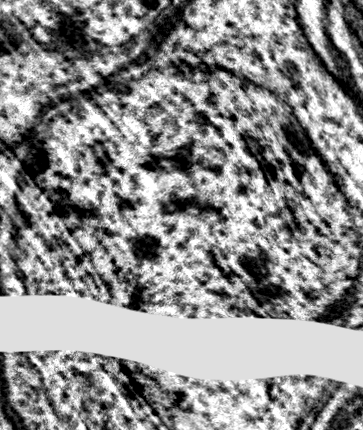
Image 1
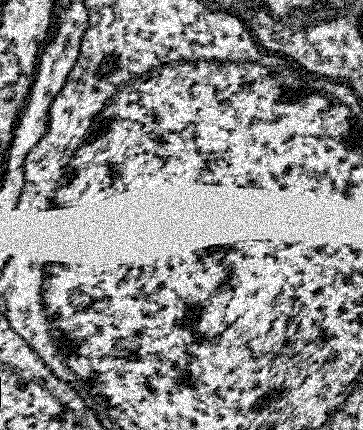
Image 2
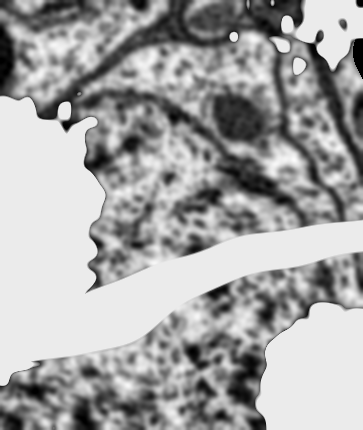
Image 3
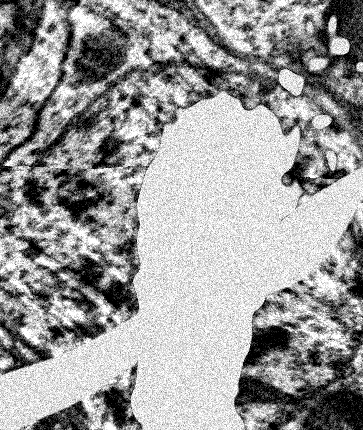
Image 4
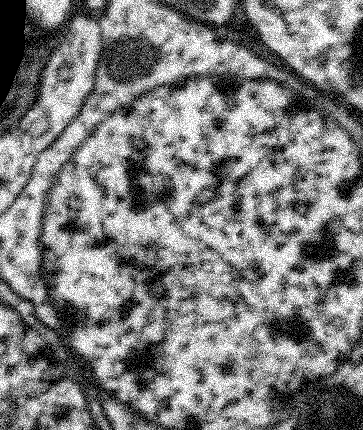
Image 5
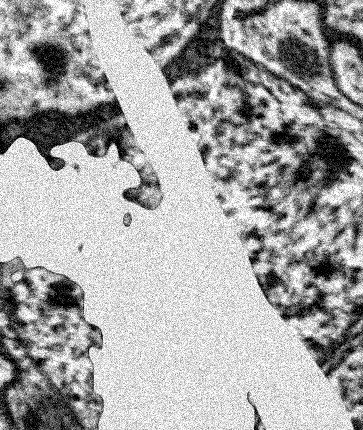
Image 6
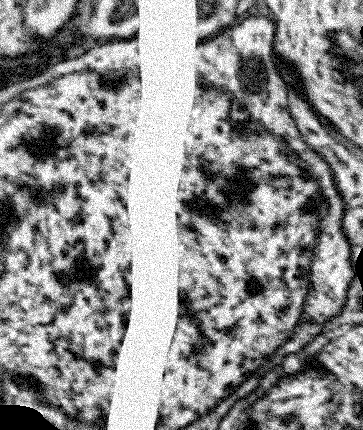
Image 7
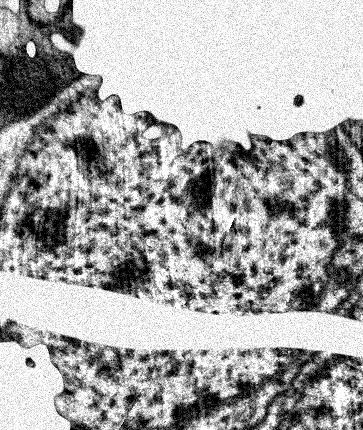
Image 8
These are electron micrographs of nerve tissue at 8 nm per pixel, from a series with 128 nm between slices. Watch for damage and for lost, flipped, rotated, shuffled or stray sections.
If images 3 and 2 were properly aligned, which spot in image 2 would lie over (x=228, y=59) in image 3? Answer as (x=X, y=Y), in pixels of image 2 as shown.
(x=129, y=0)

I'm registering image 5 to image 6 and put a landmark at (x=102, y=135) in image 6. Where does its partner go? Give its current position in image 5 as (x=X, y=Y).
(x=316, y=103)

